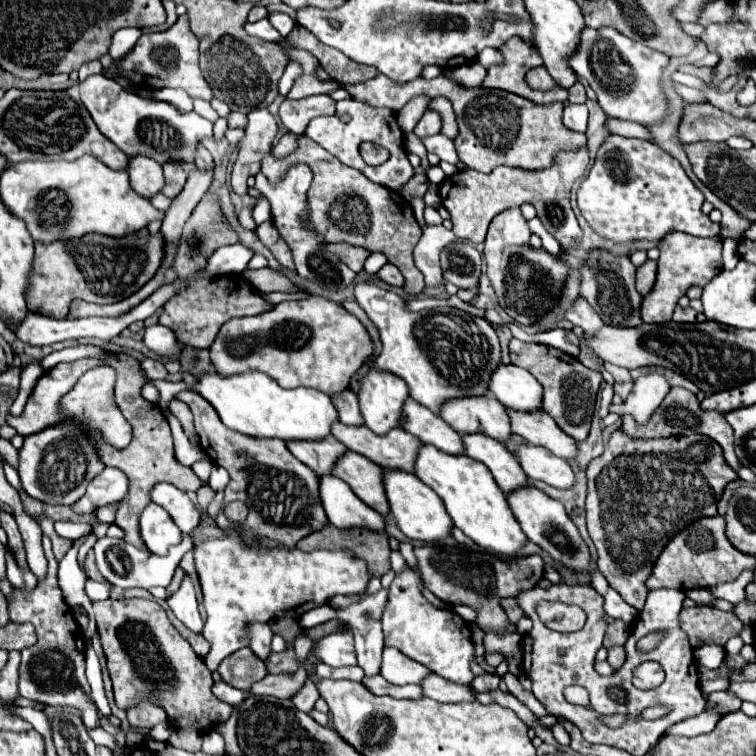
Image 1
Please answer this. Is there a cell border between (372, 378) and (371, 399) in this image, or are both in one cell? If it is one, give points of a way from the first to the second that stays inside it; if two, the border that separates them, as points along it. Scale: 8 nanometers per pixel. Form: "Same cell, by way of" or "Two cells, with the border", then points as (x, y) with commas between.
Same cell, by way of (379, 388)

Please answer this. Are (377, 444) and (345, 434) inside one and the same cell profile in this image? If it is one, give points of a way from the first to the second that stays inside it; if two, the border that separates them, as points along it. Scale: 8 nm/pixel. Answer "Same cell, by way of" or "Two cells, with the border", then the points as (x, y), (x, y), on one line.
Same cell, by way of (361, 439)

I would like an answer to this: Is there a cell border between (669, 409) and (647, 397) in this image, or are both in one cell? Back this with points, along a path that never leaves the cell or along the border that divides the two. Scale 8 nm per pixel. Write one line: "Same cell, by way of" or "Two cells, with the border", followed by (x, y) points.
Two cells, with the border (623, 416), (630, 415), (639, 425), (646, 425), (651, 420), (653, 413), (663, 402), (663, 399), (669, 394), (670, 388)

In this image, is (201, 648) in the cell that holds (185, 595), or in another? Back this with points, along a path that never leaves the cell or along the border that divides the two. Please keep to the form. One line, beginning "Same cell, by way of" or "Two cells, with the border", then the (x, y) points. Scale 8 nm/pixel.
Two cells, with the border (165, 607), (170, 608), (170, 610), (175, 614), (175, 617), (177, 617), (179, 621), (182, 621), (191, 631), (194, 631), (194, 634), (202, 634)

